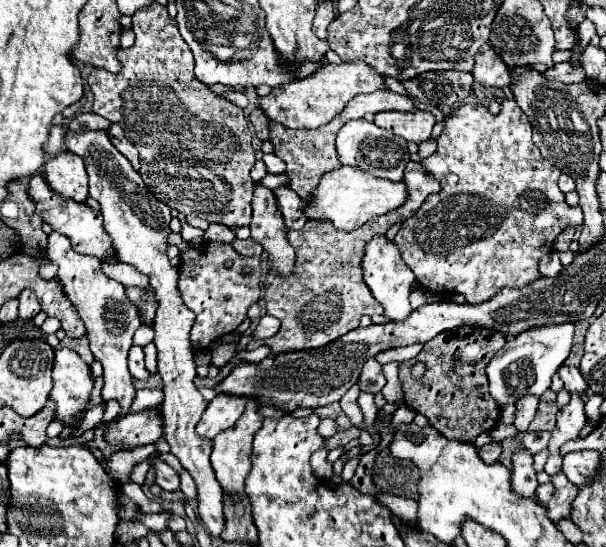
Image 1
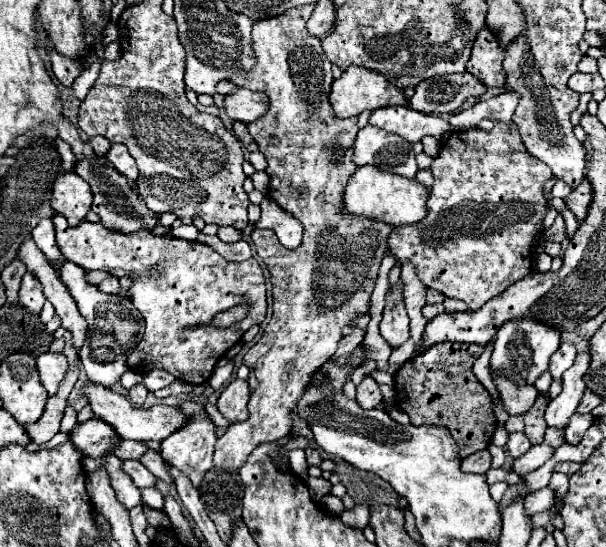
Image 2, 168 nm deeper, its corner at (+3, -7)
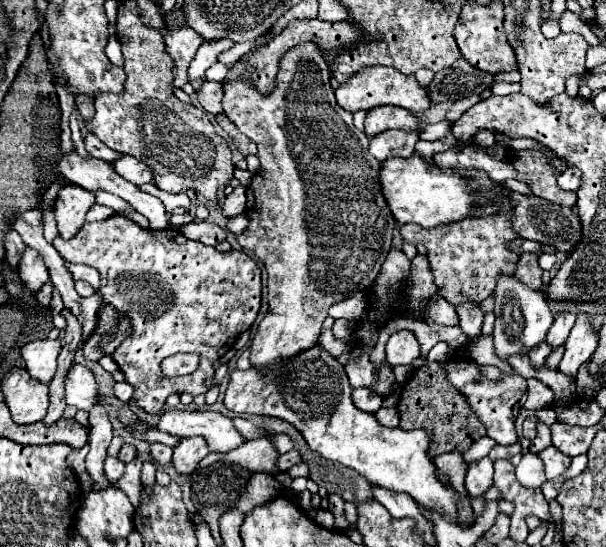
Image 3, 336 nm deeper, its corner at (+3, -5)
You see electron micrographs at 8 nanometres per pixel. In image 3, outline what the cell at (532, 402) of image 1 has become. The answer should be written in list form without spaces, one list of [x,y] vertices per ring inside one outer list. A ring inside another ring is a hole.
[[[464,302],[464,304],[456,306],[456,312],[460,316],[462,332],[468,336],[468,340],[472,344],[476,344],[480,340],[480,336],[482,336],[482,320],[484,320],[484,314],[480,312],[478,304]]]

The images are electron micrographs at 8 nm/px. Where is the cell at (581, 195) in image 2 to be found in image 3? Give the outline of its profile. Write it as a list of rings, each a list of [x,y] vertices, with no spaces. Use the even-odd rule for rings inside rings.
[[[520,150],[514,154],[512,164],[520,172],[522,182],[532,186],[534,196],[546,198],[552,204],[574,208],[576,206],[576,192],[564,192],[556,184],[556,176],[560,169],[566,169],[567,165],[562,160],[548,160],[538,150]]]

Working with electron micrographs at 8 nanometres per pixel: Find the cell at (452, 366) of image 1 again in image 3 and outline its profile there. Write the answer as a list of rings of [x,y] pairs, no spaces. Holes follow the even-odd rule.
[[[440,360],[426,362],[422,368],[418,368],[412,378],[404,384],[400,392],[398,402],[398,414],[400,414],[400,428],[414,430],[414,428],[426,428],[436,434],[436,440],[432,442],[432,456],[444,454],[444,452],[466,452],[472,442],[486,436],[484,424],[478,420],[474,410],[470,408],[468,400],[460,390],[456,390],[448,382],[448,372],[444,370]]]

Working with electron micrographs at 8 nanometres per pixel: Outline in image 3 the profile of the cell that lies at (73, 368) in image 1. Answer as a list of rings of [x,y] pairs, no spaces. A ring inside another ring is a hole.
[[[36,340],[22,348],[22,358],[26,360],[26,370],[30,376],[42,384],[48,384],[56,374],[56,360],[62,350],[58,340]]]

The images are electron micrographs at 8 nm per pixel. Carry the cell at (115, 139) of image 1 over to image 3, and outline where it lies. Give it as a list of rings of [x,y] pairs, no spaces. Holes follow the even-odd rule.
[[[122,154],[118,160],[112,162],[114,170],[124,176],[128,182],[140,186],[144,182],[152,182],[152,170],[148,170],[148,166],[140,160],[136,160],[134,156],[128,156],[128,154]]]

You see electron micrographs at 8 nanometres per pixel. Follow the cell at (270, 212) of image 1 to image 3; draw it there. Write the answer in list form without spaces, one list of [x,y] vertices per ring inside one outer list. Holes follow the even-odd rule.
[[[190,222],[190,224],[182,226],[180,232],[186,238],[198,240],[206,246],[216,246],[218,242],[224,242],[227,236],[224,228],[220,228],[218,224],[212,224],[212,222]]]

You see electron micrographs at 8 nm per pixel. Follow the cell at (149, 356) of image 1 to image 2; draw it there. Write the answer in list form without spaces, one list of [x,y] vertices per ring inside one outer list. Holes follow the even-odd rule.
[[[152,370],[152,372],[144,374],[144,386],[146,386],[150,392],[170,386],[174,380],[176,380],[176,378],[174,378],[170,372],[166,372],[166,370]]]

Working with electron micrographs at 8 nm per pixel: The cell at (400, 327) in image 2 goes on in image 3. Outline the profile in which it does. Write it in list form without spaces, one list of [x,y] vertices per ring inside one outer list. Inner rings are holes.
[[[398,330],[386,342],[386,360],[390,366],[410,364],[420,356],[420,344],[412,330]]]

